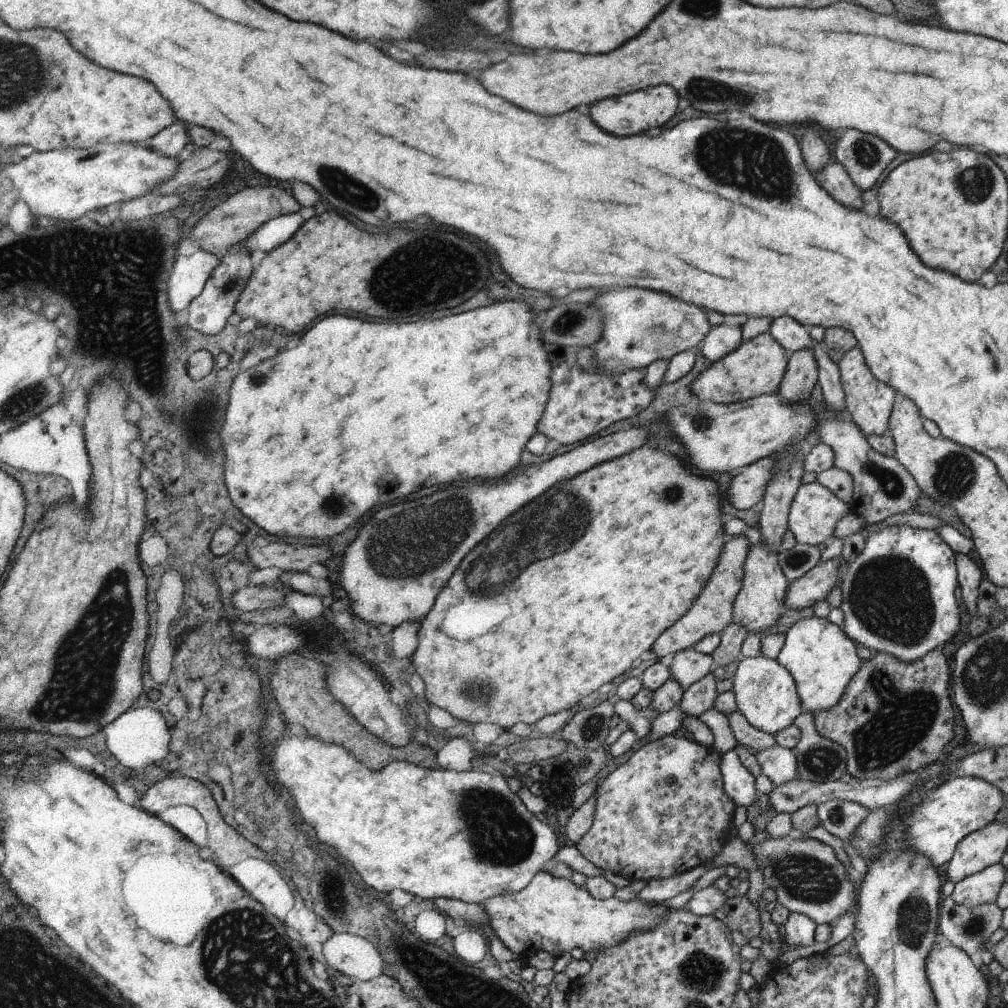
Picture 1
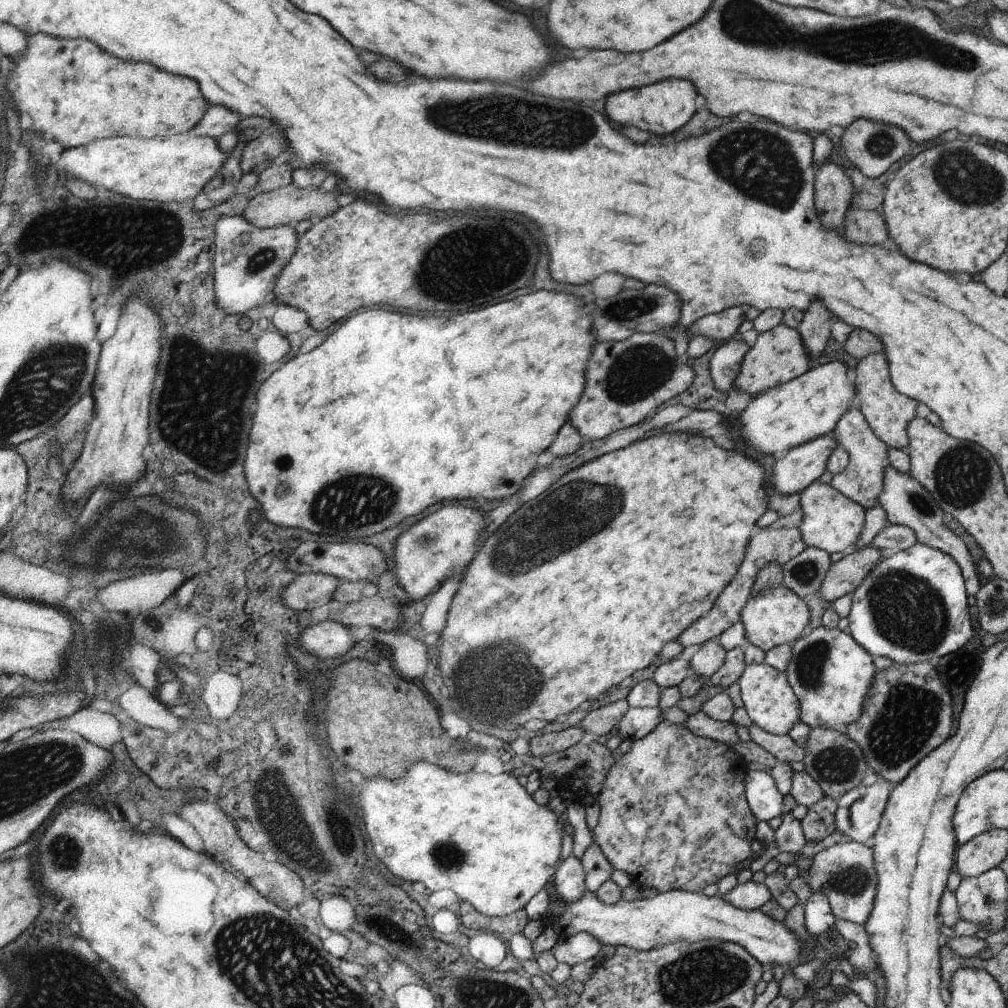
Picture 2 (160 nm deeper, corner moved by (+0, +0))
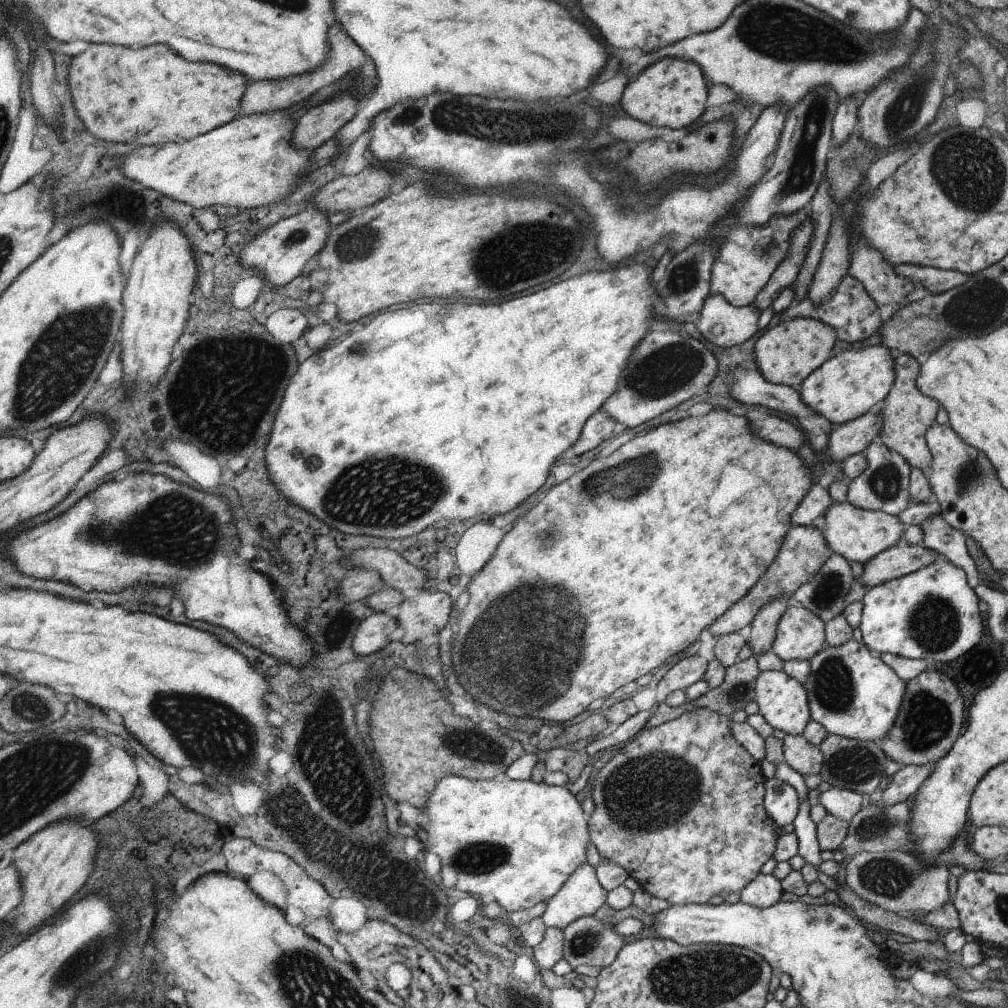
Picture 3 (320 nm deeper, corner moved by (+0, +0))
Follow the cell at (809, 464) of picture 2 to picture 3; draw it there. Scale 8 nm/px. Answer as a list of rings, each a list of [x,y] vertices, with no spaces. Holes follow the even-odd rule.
[[[880,408],[836,426],[831,432],[827,458],[842,462],[849,456],[863,453],[874,442],[880,441],[883,431],[883,414]]]

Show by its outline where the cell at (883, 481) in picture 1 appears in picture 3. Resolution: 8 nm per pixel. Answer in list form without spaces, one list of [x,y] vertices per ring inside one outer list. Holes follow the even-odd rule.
[[[942,514],[931,521],[923,522],[921,526],[924,529],[924,540],[920,544],[941,553],[946,560],[961,568],[974,589],[979,584],[980,578],[976,564],[966,547],[966,534],[950,526]]]

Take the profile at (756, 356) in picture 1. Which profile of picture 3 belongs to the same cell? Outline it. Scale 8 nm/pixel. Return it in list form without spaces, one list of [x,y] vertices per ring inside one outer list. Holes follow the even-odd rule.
[[[790,318],[760,335],[754,349],[756,367],[768,382],[799,387],[829,359],[837,341],[835,328],[820,319]]]

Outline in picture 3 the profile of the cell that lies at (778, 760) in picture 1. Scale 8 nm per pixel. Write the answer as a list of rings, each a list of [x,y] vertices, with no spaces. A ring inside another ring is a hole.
[[[832,787],[820,796],[822,803],[830,815],[850,822],[854,815],[867,804],[868,796],[848,789]]]

